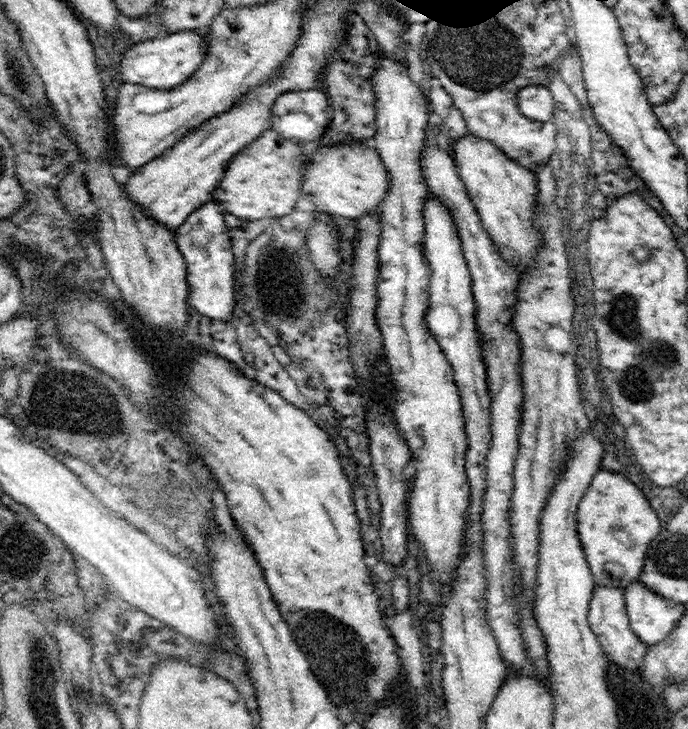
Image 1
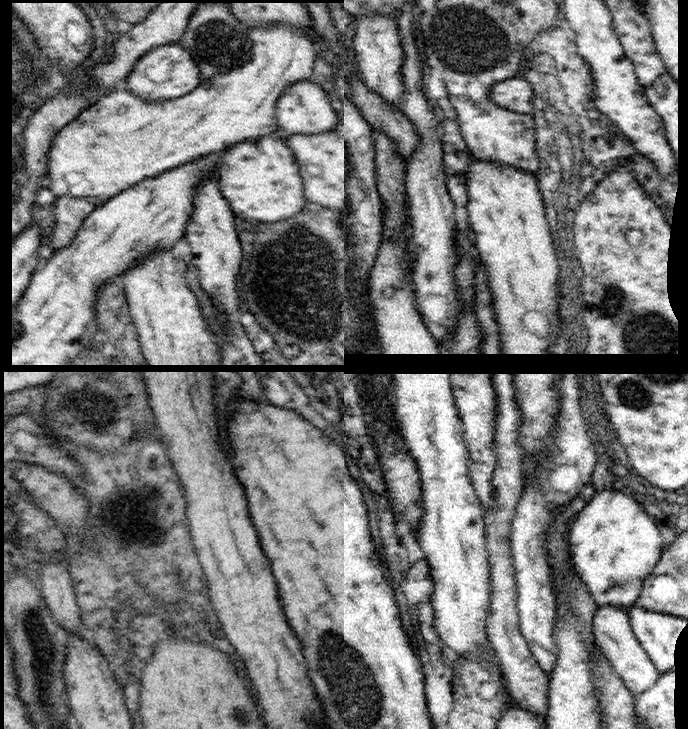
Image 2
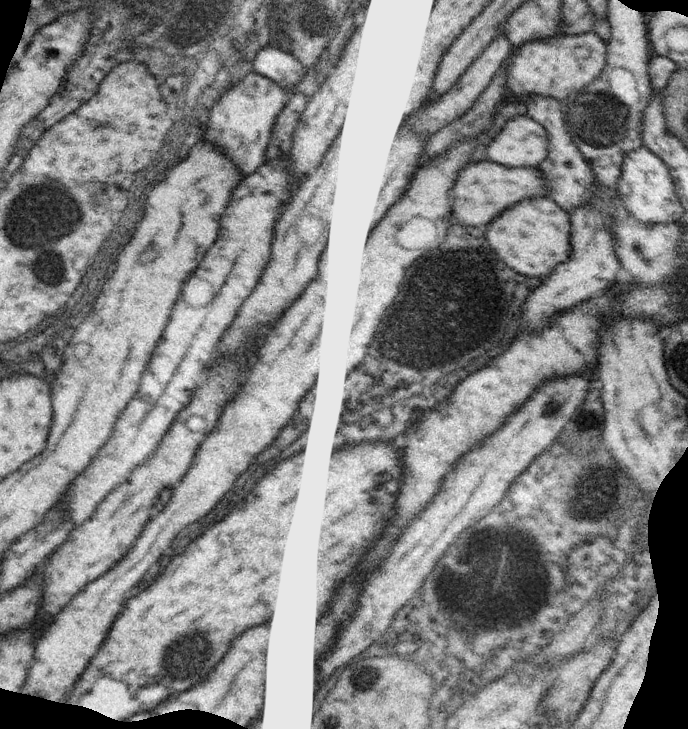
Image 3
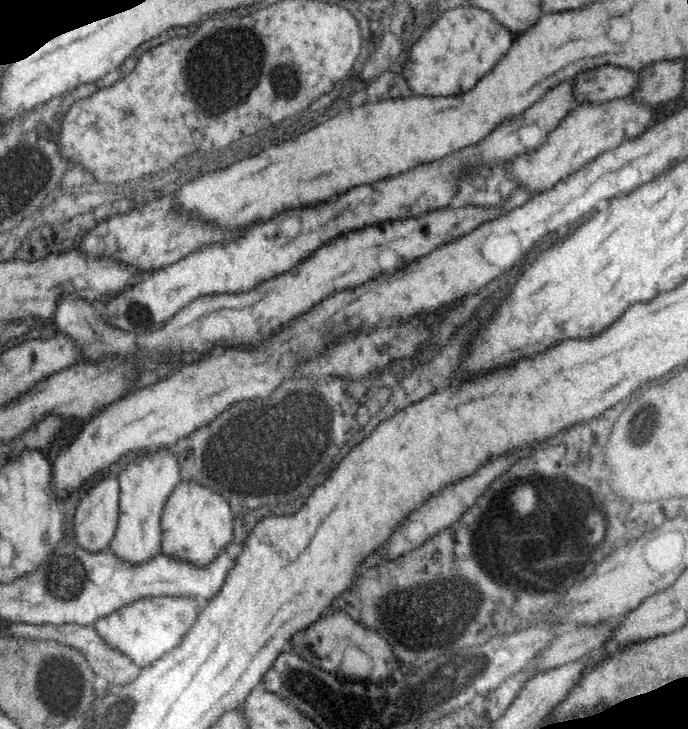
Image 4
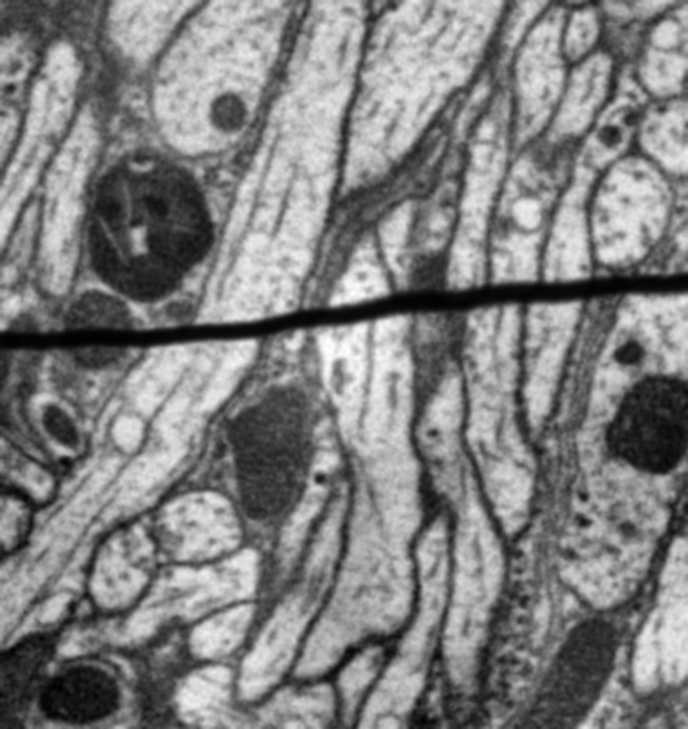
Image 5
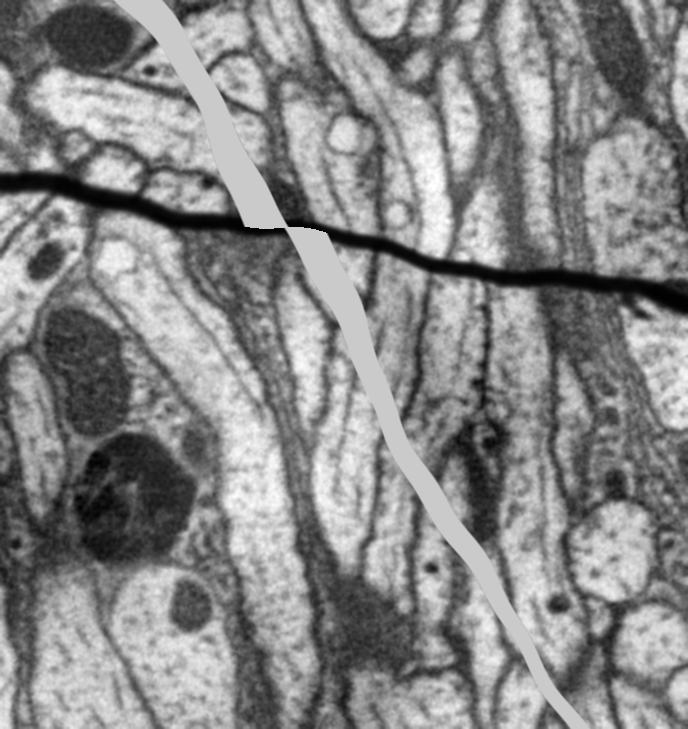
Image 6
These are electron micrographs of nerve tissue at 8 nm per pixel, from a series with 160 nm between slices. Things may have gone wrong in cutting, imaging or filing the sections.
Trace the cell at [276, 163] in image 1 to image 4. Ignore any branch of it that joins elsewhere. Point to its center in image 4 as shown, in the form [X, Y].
[197, 524]

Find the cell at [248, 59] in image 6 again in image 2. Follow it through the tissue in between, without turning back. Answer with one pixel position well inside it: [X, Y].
[304, 109]

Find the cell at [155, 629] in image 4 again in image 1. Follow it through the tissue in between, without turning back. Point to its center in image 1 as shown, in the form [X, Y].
[165, 62]

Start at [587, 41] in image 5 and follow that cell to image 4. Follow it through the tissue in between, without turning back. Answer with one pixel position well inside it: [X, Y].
[604, 83]

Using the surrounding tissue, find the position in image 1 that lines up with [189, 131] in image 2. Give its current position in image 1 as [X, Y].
[177, 128]

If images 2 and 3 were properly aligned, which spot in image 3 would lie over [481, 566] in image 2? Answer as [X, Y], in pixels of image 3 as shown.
[129, 488]

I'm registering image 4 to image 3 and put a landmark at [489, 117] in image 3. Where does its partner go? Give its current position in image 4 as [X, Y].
[78, 456]

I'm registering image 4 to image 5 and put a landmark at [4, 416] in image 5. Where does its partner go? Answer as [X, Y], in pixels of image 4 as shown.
[336, 710]

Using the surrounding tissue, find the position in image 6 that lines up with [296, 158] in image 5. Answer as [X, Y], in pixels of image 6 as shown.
[267, 586]

